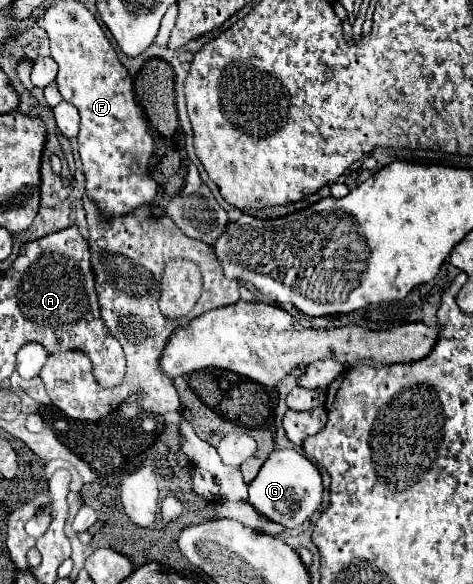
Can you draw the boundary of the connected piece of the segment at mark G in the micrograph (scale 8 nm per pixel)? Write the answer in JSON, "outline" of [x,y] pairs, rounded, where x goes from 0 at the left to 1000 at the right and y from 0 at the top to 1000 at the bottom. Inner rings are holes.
{"outline":[[[600,767],[600,771],[575,771],[562,791],[554,795],[545,815],[529,825],[524,836],[524,860],[537,866],[537,873],[554,884],[562,884],[575,894],[600,897],[605,904],[626,904],[638,901],[643,890],[643,873],[634,866],[651,863],[651,873],[681,863],[681,818],[672,801],[643,784],[630,771],[622,767]],[[643,853],[643,856],[634,856]]]}

